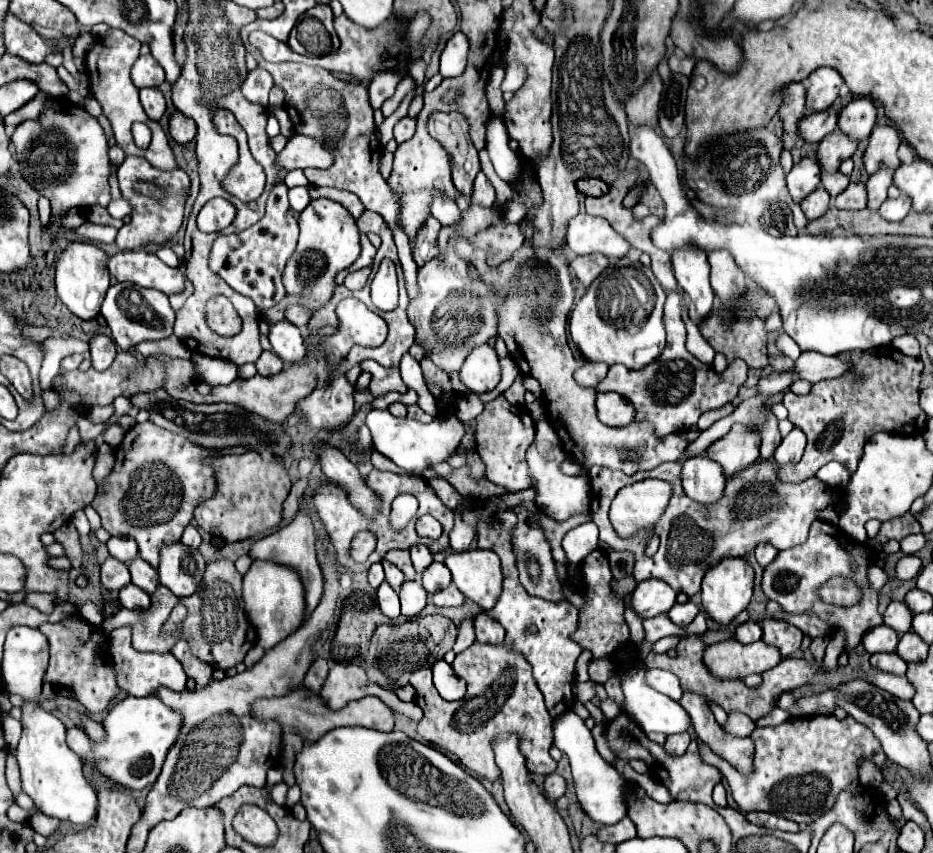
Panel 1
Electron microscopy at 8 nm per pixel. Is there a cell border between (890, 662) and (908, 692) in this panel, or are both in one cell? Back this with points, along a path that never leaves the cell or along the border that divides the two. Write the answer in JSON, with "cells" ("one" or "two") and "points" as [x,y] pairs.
{"cells":"two","points":[[871,668],[879,669],[879,671],[885,673],[892,673],[893,675],[906,676]]}

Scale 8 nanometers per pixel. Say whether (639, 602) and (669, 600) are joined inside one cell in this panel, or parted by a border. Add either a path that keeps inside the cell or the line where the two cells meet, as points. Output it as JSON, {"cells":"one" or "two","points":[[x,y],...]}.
{"cells":"one","points":[[654,600]]}

